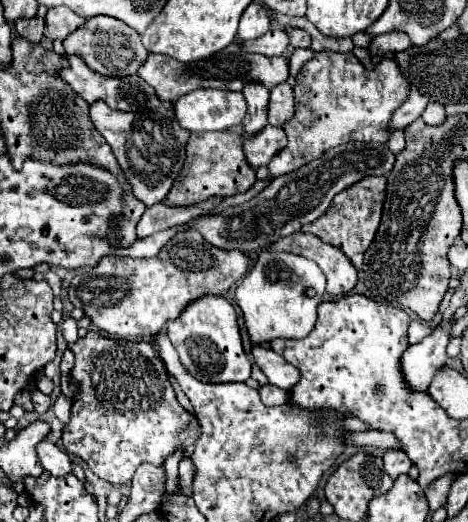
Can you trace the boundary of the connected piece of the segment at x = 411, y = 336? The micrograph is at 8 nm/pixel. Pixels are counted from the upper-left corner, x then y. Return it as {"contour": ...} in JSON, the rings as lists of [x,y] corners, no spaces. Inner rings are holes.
{"contour":[[[412,322],[408,328],[408,340],[410,344],[416,344],[426,338],[426,334],[431,334],[433,328],[422,324],[422,322]]]}

